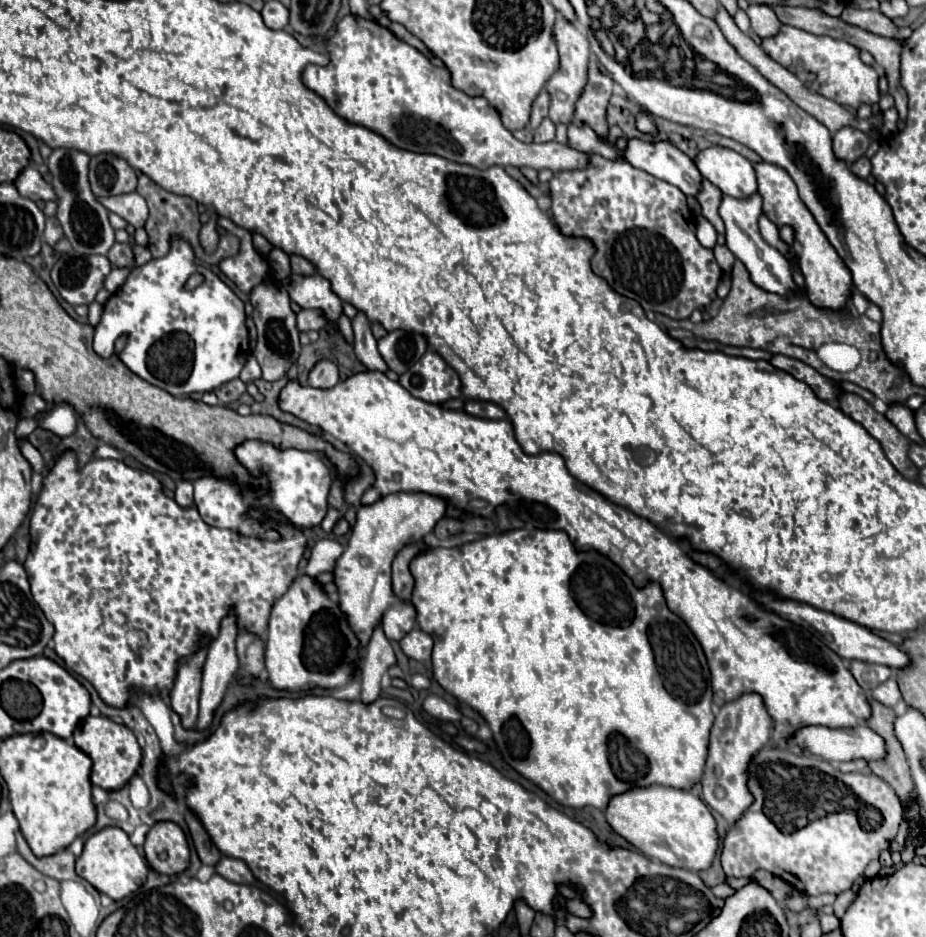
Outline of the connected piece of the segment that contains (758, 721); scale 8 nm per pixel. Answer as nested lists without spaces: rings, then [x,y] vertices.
[[[744,692],[740,698],[720,706],[720,712],[710,732],[710,746],[708,746],[706,768],[702,774],[702,788],[704,788],[704,802],[710,808],[718,810],[728,820],[728,824],[734,824],[752,802],[750,792],[746,790],[746,766],[760,748],[768,746],[772,724],[774,722],[764,706],[764,700],[756,692]]]

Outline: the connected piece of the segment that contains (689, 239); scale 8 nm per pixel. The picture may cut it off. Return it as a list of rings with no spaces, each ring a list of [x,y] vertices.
[[[590,152],[588,162],[580,170],[562,170],[548,182],[552,200],[552,220],[564,236],[586,238],[596,248],[592,270],[604,278],[610,288],[626,298],[636,300],[644,312],[658,312],[674,320],[686,320],[694,310],[706,308],[716,300],[716,286],[722,276],[712,250],[704,248],[696,238],[696,222],[686,206],[680,188],[634,168],[624,158],[608,160]]]

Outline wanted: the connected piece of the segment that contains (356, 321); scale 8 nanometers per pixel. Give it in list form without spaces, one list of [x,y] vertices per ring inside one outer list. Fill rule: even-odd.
[[[358,312],[352,318],[352,328],[354,328],[354,350],[356,356],[366,364],[368,370],[380,370],[386,372],[388,366],[384,364],[378,348],[376,348],[376,338],[372,336],[372,328],[370,328],[370,320],[366,318],[364,312]]]

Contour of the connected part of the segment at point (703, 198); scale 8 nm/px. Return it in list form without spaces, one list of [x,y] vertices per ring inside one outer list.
[[[704,180],[702,190],[696,196],[702,206],[702,216],[716,228],[718,234],[724,234],[724,224],[722,224],[722,218],[718,216],[718,202],[721,202],[722,195],[722,192],[714,184]]]

